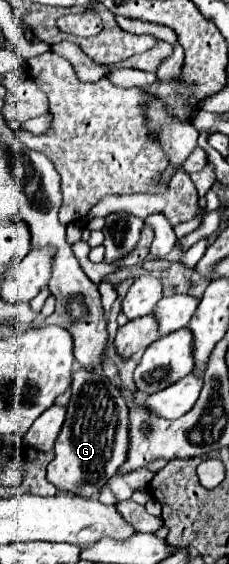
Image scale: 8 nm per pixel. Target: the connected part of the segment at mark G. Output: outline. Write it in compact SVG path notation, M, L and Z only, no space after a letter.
M77 370L71 384L71 402L65 424L55 442L55 460L47 466L47 480L59 490L89 498L119 470L127 458L127 404L119 388L103 374Z

